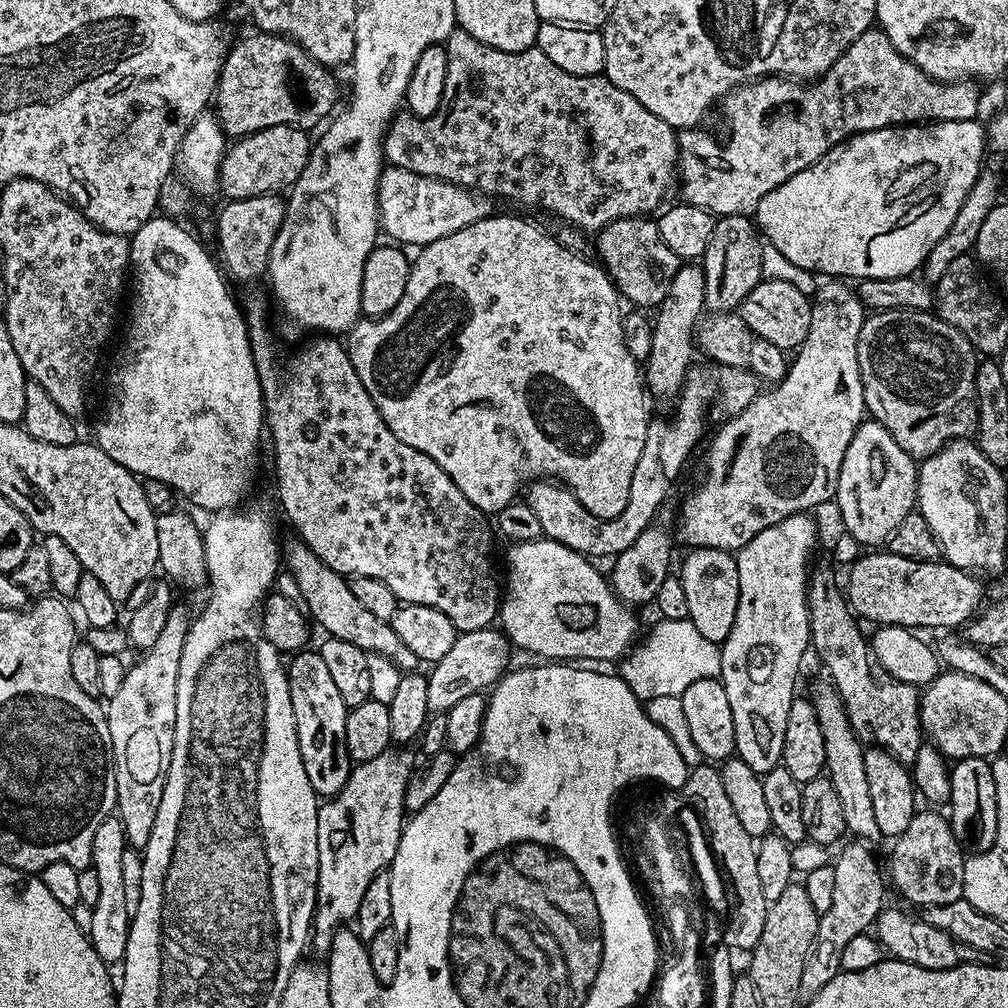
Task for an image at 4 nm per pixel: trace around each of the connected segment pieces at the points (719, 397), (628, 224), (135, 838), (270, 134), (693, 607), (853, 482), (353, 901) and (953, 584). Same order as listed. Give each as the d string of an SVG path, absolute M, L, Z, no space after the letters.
M725 364L708 366L712 368L700 369L699 366L689 368L684 378L684 386L675 401L676 413L672 421L649 419L646 430L646 446L642 446L642 455L638 457L638 466L634 466L634 478L630 486L630 498L626 510L609 520L598 518L578 502L578 498L569 488L552 478L533 480L526 488L526 503L530 510L542 522L544 536L558 542L575 552L581 552L589 558L608 556L615 558L622 554L622 550L630 550L634 542L638 542L638 534L646 530L661 515L664 503L672 492L672 483L680 476L688 455L695 448L704 432L704 411L708 404L717 400L724 414L735 414L746 410L750 402L758 394L758 381L754 373L745 367L731 368Z
M623 216L607 224L595 240L599 263L621 297L644 310L659 306L662 298L666 298L666 290L670 290L670 282L674 280L674 274L678 274L682 261L670 246L666 246L666 242L662 242L656 220L644 216Z
M173 603L162 634L152 646L143 649L141 656L144 657L125 671L118 694L114 694L114 698L106 704L116 767L114 812L124 824L124 837L137 850L142 850L150 842L154 820L158 818L158 806L162 806L162 790L166 790L170 758L174 754L176 683L178 666L182 662L182 646L188 633L187 616L186 605Z
M270 126L260 132L239 137L236 144L227 149L220 164L219 191L225 192L228 200L254 198L267 192L279 193L279 188L287 189L306 170L308 156L314 147L308 141L309 133L294 126Z
M693 548L687 554L689 556L685 558L684 565L678 569L678 575L686 590L686 599L690 601L688 619L694 622L694 626L698 626L698 631L705 638L710 638L710 642L721 645L730 634L730 626L734 626L734 614L738 610L740 587L738 586L738 566L735 555L717 548Z
M865 419L854 434L850 446L846 446L846 458L842 458L842 470L838 474L838 486L834 504L840 507L840 520L843 531L848 532L857 540L860 546L880 546L891 536L892 531L916 508L916 477L918 475L917 461L913 460L894 438L890 438L890 430L876 420Z
M389 750L378 754L378 758L370 758L370 762L362 762L353 767L352 773L348 775L346 786L342 786L342 790L334 797L325 799L319 805L320 813L318 814L318 878L316 879L316 910L312 918L312 933L310 936L311 947L316 947L320 954L327 953L328 948L332 944L332 935L340 931L349 922L355 921L358 914L358 906L362 906L362 897L366 894L366 886L370 886L370 882L374 882L374 878L379 872L385 871L391 865L394 854L398 850L398 842L400 835L404 833L406 823L406 809L404 807L404 799L406 798L406 790L408 789L408 780L412 777L412 769L414 761L408 750Z
M887 550L869 552L869 556L858 555L847 569L846 599L853 613L861 621L869 620L872 626L956 630L952 628L967 625L985 603L984 588L976 581L979 579L965 569L939 559L911 560Z

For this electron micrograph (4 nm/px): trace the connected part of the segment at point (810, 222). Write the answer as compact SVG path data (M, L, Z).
M979 119L967 120L966 122L946 122L938 120L935 122L917 122L903 126L890 128L879 128L869 132L858 132L855 136L848 137L842 144L835 144L825 156L818 158L806 170L794 174L782 186L770 190L762 202L758 202L754 213L755 223L762 233L763 239L769 245L776 247L794 265L809 270L821 268L828 278L848 278L844 276L856 276L857 281L869 280L870 278L898 278L899 276L913 275L923 265L924 259L934 250L934 246L950 230L950 222L962 210L962 202L966 202L966 194L974 186L976 179L980 177L984 164L984 152L986 153L986 128Z

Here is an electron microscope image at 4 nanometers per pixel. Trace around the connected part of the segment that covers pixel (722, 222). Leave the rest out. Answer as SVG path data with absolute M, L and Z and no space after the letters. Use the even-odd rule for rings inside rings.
M722 216L716 220L702 257L706 278L705 309L712 314L732 314L762 277L762 236L747 216Z

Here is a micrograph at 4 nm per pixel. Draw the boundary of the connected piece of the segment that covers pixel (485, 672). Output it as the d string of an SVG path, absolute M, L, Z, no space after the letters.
M489 626L482 630L459 633L454 646L450 646L449 652L437 664L431 665L427 673L429 709L433 713L443 714L461 698L491 689L509 671L508 655L511 652L514 652L513 645L499 627Z

